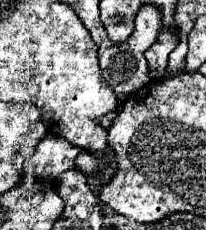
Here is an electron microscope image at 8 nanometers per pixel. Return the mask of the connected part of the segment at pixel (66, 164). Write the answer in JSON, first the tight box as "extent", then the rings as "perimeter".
{"extent":[26,133,84,181],"perimeter":[[[48,133],[34,149],[34,155],[26,161],[26,171],[38,175],[40,179],[54,181],[64,171],[74,169],[80,153],[84,153],[80,147],[70,145],[60,135]]]}

